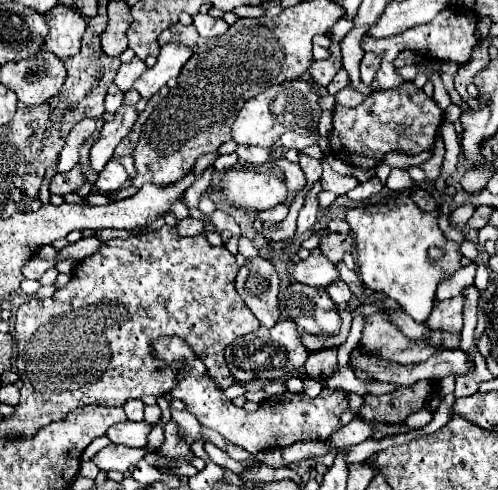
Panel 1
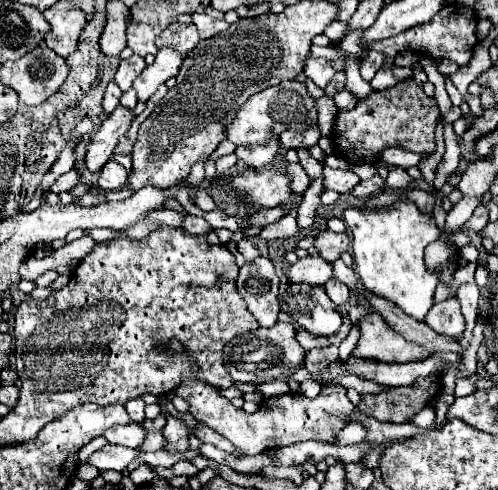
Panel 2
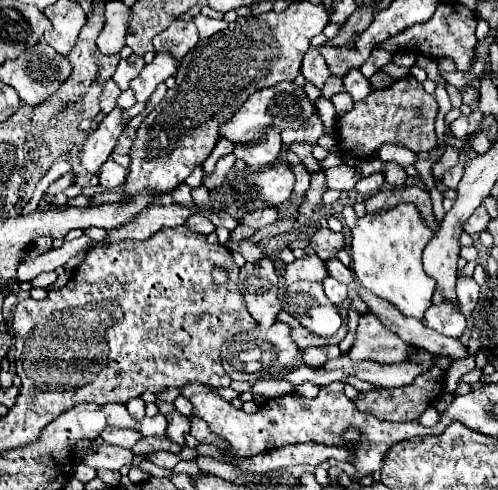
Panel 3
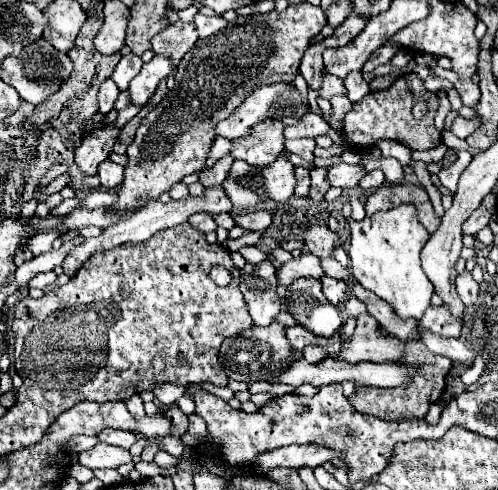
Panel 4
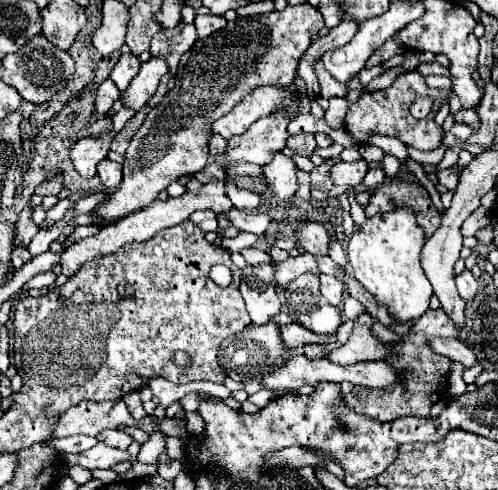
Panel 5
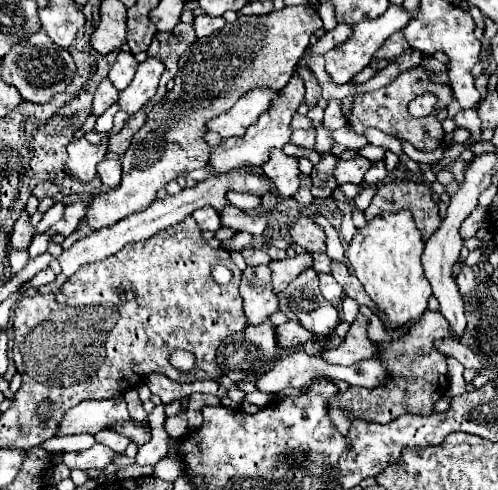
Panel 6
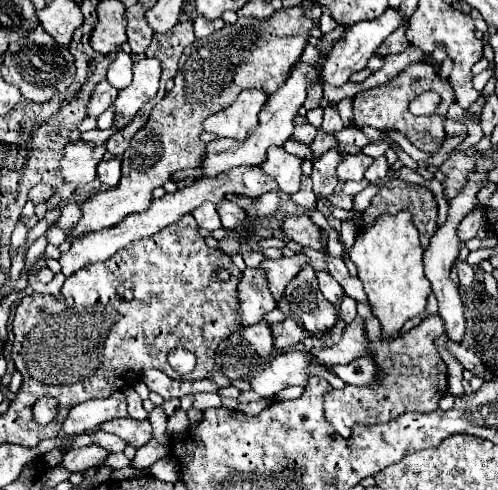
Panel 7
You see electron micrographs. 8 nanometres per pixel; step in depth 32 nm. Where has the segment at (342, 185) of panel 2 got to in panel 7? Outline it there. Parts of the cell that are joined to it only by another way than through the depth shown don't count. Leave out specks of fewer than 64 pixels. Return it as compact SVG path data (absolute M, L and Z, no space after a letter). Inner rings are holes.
M346 154L344 160L338 164L338 178L340 180L362 180L364 170L372 164L372 156L366 154Z

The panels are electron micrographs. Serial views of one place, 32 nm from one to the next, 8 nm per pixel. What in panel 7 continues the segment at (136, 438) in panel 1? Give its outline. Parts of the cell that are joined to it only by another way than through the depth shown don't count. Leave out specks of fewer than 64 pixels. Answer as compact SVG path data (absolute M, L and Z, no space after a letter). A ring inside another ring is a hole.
M92 432L92 444L104 448L106 452L122 452L126 448L124 440L120 440L118 436L112 436L108 432Z

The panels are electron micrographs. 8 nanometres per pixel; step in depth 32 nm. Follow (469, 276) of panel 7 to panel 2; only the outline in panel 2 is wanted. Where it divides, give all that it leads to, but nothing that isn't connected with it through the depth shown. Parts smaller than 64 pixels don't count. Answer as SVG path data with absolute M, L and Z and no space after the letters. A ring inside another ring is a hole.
M475 282L464 283L458 288L456 297L461 303L462 314L466 318L466 330L464 330L464 336L462 336L460 344L464 344L464 348L468 348L470 336L472 336L472 328L474 328L474 324L477 321L480 288Z

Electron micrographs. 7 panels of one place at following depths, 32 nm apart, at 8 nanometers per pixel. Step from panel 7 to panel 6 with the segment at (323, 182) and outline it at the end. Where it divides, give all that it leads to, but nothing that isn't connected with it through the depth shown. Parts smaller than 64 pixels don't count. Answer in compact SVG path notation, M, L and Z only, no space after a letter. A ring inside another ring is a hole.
M328 152L328 154L324 154L320 158L318 164L314 164L314 170L310 174L314 198L330 198L332 196L334 188L338 186L336 178L334 178L334 168L336 168L338 160L340 160L338 156L334 156L334 154Z

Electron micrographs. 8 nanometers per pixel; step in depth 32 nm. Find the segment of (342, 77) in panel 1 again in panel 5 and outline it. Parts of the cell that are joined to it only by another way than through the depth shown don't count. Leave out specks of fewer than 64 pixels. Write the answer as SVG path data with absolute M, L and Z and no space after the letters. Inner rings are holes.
M322 59L318 60L315 64L316 76L318 76L318 82L320 82L320 88L322 88L322 96L346 96L348 94L348 86L346 84L340 84L338 80L332 80L332 76L326 72Z

